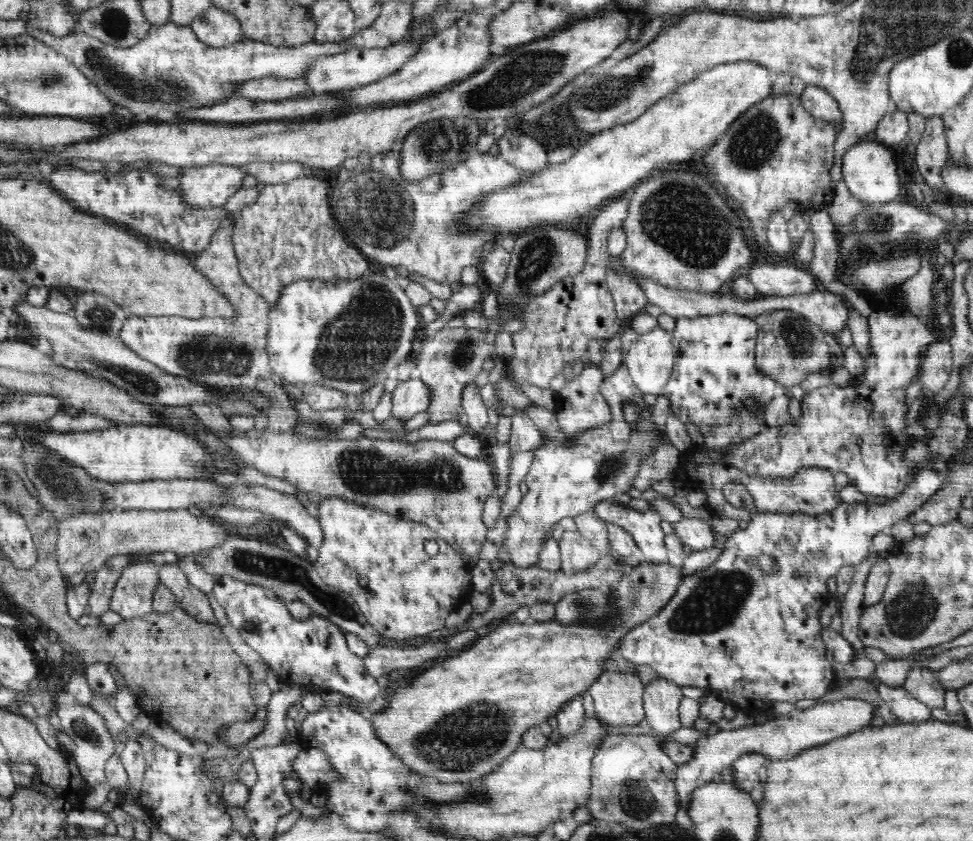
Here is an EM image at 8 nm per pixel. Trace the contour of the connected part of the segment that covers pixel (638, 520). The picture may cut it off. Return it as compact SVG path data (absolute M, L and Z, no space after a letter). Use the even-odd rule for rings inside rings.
M614 499L598 502L592 511L602 521L616 524L632 535L647 562L668 563L668 551L664 544L666 532L658 512L636 512L628 506L621 506Z

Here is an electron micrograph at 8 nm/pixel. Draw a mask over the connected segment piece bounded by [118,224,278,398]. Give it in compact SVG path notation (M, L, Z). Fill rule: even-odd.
M233 224L226 228L216 229L208 246L195 254L193 263L196 265L196 270L200 269L200 273L206 275L208 281L232 303L232 307L236 309L237 313L234 319L204 318L191 320L178 316L138 317L128 314L118 336L132 352L140 355L140 358L159 366L174 376L199 382L202 386L217 388L217 392L221 396L226 396L234 388L249 388L249 390L262 392L265 396L276 398L278 384L270 379L272 370L266 352L269 333L269 306L264 298L251 286L248 286L241 277L232 242L232 231Z

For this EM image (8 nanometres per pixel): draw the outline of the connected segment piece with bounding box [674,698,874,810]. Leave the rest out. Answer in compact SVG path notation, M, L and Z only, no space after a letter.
M845 698L828 703L816 703L807 709L794 709L761 725L719 730L715 734L702 736L693 745L694 758L690 762L678 765L675 770L677 806L686 810L694 788L704 786L706 782L717 778L724 768L731 766L744 754L759 753L771 760L788 760L795 758L801 751L818 747L861 728L872 727L872 708L874 705L870 702Z

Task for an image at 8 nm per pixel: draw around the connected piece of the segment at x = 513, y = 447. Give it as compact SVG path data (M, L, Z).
M516 413L510 417L512 417L512 424L508 445L511 451L535 451L545 445L541 432L527 414Z

